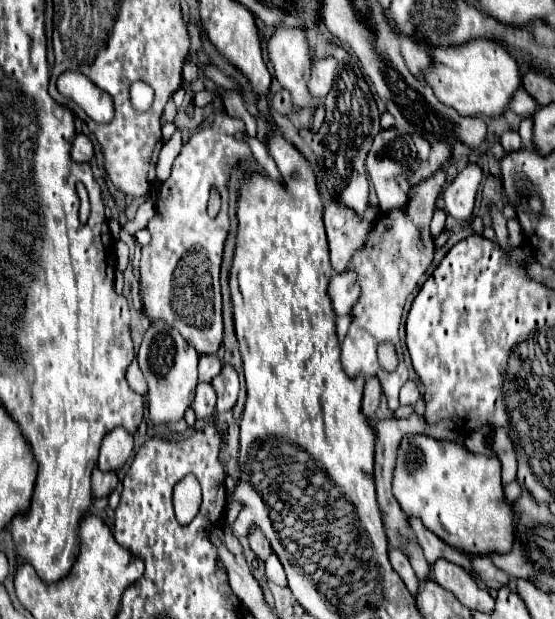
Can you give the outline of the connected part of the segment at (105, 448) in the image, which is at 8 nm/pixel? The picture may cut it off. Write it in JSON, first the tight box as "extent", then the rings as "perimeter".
{"extent":[99,427,133,471],"perimeter":[[[125,427],[113,429],[113,433],[109,433],[101,443],[99,469],[101,471],[119,469],[121,465],[125,465],[131,451],[133,451],[133,435],[129,435]]]}

